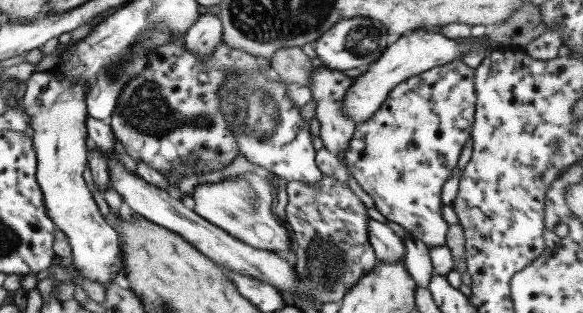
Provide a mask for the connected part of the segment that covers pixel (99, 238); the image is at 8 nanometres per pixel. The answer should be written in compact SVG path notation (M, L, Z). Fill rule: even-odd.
M56 71L32 72L26 80L24 95L21 102L23 111L28 115L28 131L31 136L31 145L36 158L34 177L38 182L42 194L42 201L46 208L46 215L56 228L68 240L71 262L74 268L88 280L96 281L106 287L110 280L119 280L123 269L122 255L118 246L118 234L111 223L98 212L98 207L82 178L82 171L87 166L87 137L85 117L87 116L84 103L84 83L64 83Z

